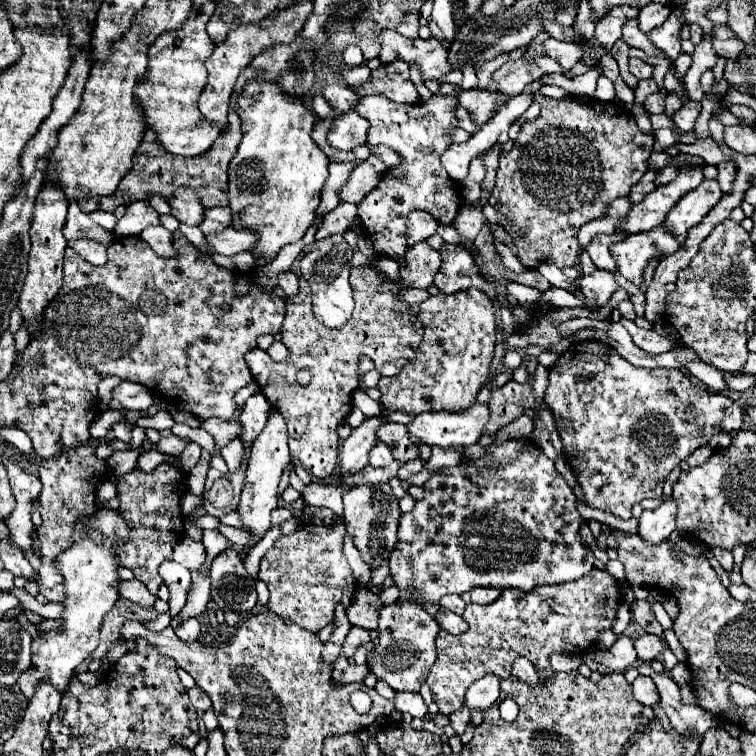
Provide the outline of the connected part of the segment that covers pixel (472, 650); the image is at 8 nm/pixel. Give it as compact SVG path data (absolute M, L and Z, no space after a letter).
M593 568L591 574L575 582L565 582L557 586L537 586L537 590L531 590L529 594L525 594L523 590L503 590L501 596L491 604L485 606L475 602L467 604L463 618L469 622L469 630L463 632L461 636L451 636L449 632L441 630L437 636L437 660L431 666L427 684L431 686L435 702L439 704L439 712L445 716L457 712L465 702L467 688L489 672L497 674L503 680L509 678L511 664L519 656L525 656L537 670L543 670L549 668L549 656L553 652L579 654L587 650L599 638L599 632L611 630L615 626L619 602L621 602L621 590L615 576L611 576L606 570Z

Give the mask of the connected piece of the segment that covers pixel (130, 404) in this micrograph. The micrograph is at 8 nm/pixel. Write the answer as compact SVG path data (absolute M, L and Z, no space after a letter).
M123 380L113 390L113 398L117 398L127 410L147 410L149 406L155 404L155 396L147 386L141 386L129 380Z

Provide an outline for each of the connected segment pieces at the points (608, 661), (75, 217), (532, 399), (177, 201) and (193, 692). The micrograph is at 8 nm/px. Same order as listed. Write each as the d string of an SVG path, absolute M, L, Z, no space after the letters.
M619 636L617 642L605 652L603 656L605 660L605 666L611 670L611 672L625 672L629 666L633 666L637 662L637 654L635 654L635 648L633 648L633 640L629 636Z
M76 202L69 204L62 232L67 241L91 238L91 240L97 240L97 242L109 242L115 236L113 232L107 232L101 226L97 226L87 214L83 214Z
M537 364L533 378L525 384L505 384L503 388L495 388L489 400L489 422L485 424L483 436L497 432L505 424L519 418L527 408L537 410L543 402L543 392L547 388L547 372L545 366Z
M181 186L181 190L177 190L177 194L173 194L169 204L171 204L171 214L179 222L185 222L189 226L201 224L205 206L201 206L201 202L197 202L197 192L189 190L189 186Z
M197 686L195 688L191 688L189 692L189 698L191 698L191 704L197 708L197 710L207 710L207 708L211 708L211 702L209 702L209 696L203 692L203 690L199 690Z

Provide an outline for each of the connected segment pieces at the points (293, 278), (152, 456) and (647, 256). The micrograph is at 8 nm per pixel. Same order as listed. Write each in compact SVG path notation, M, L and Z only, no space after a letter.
M285 270L279 274L279 286L285 290L287 296L295 296L299 292L299 278L291 270Z
M149 450L149 452L141 454L141 456L137 458L137 468L149 472L149 470L155 470L155 466L159 466L159 464L163 464L163 462L175 464L177 468L183 470L183 464L181 464L179 458L173 458L173 456L169 456L169 454L161 454L161 452L155 452L155 450Z
M665 224L649 230L649 232L639 232L631 234L627 240L613 244L611 254L617 260L617 270L621 276L625 276L635 288L645 286L643 270L653 258L663 258L679 250L677 240Z

